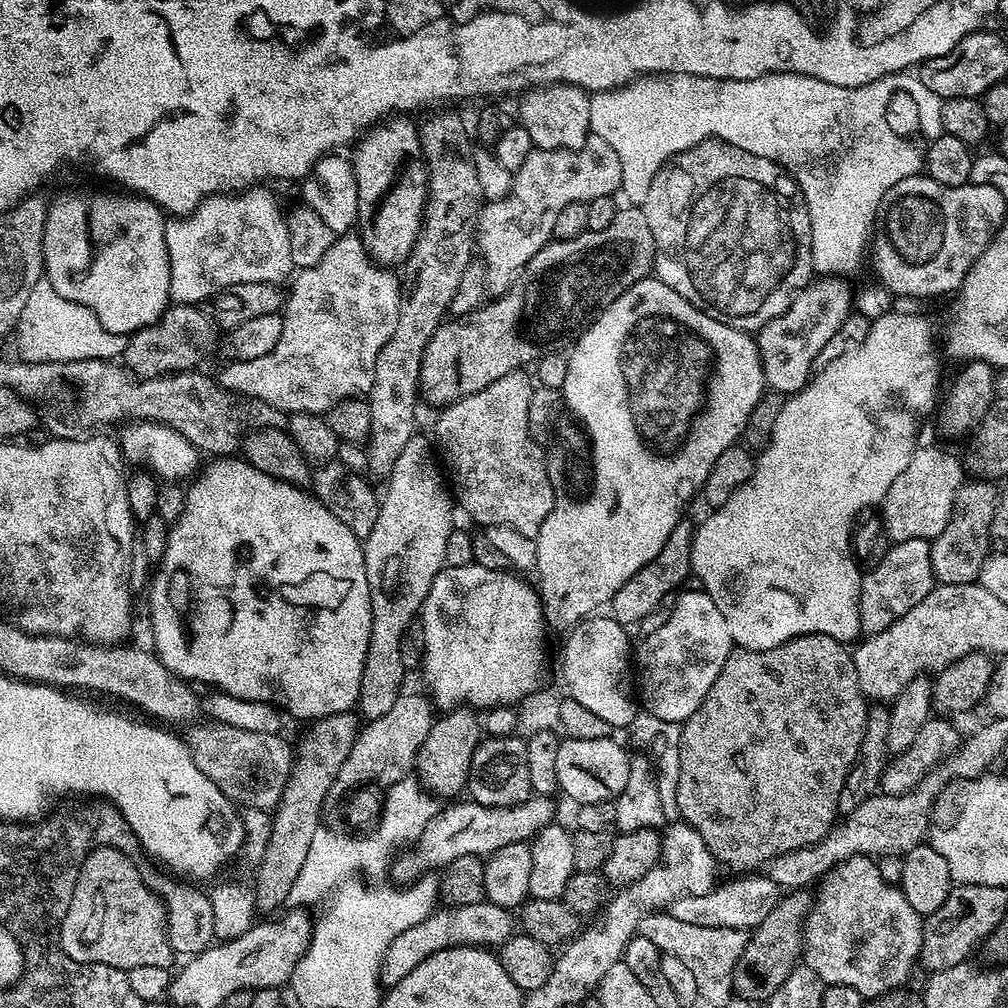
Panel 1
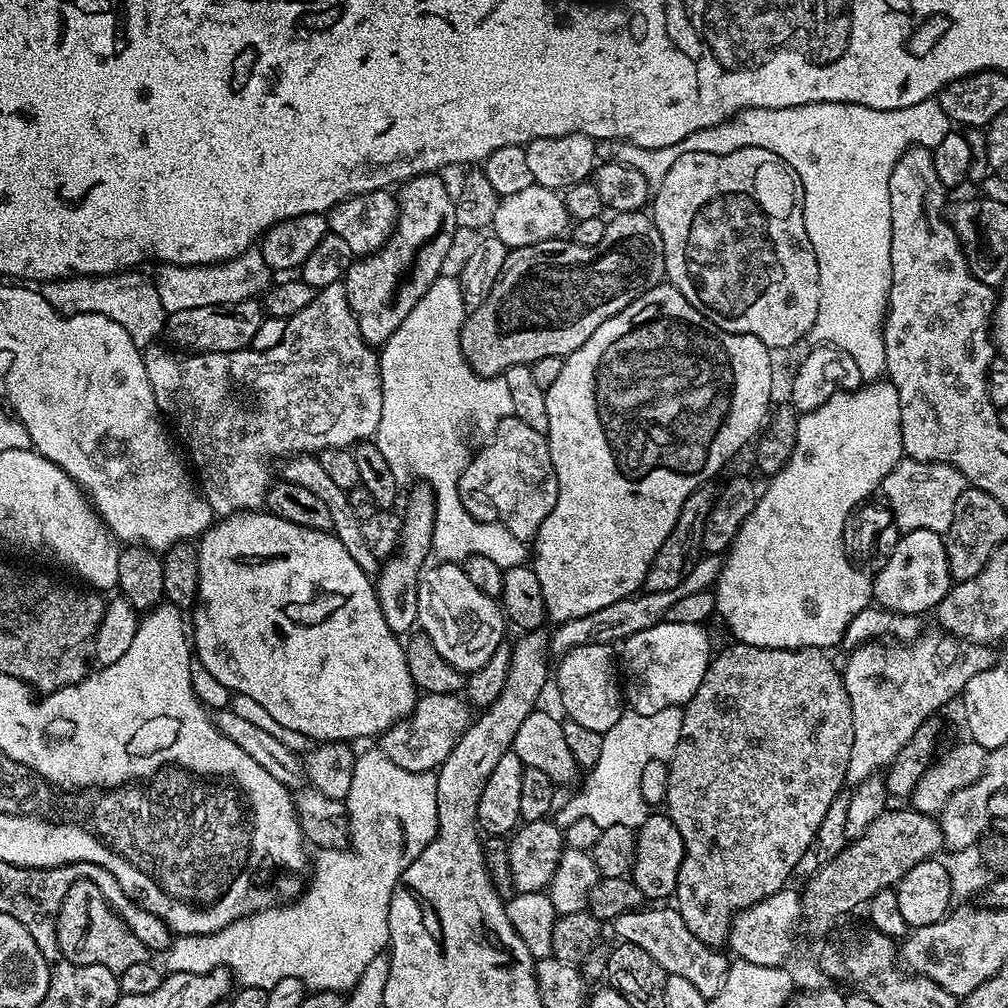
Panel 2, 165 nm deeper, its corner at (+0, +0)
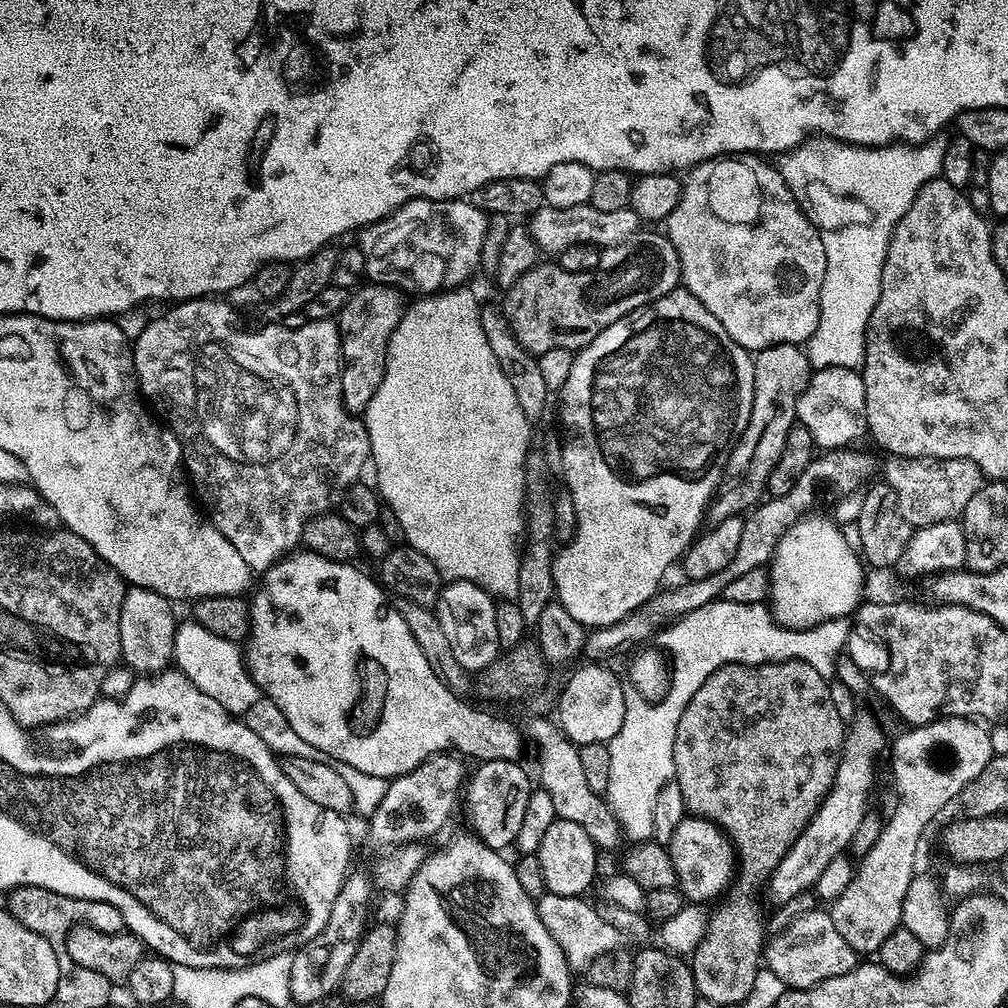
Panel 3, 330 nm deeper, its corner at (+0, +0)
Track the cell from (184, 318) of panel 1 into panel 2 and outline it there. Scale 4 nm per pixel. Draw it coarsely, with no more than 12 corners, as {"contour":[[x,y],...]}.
{"contour":[[261,301],[178,310],[166,336],[192,354],[242,352]]}

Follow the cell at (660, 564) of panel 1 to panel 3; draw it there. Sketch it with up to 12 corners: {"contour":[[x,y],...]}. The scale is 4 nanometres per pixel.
{"contour":[[790,343],[755,353],[752,413],[709,525],[761,503],[812,373]]}

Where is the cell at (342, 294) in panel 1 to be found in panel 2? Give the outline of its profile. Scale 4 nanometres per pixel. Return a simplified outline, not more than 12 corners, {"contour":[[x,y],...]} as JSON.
{"contour":[[343,283],[265,352],[143,349],[217,517],[272,456],[373,439],[377,349]]}

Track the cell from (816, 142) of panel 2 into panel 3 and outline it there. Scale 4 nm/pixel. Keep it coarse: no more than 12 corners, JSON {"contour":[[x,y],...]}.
{"contour":[[949,137],[775,168],[826,250],[813,369],[863,365],[892,231]]}

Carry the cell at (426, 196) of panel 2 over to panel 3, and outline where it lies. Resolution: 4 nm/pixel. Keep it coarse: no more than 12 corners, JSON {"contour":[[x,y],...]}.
{"contour":[[365,283],[338,323],[342,398],[363,413],[385,377],[406,300]]}

